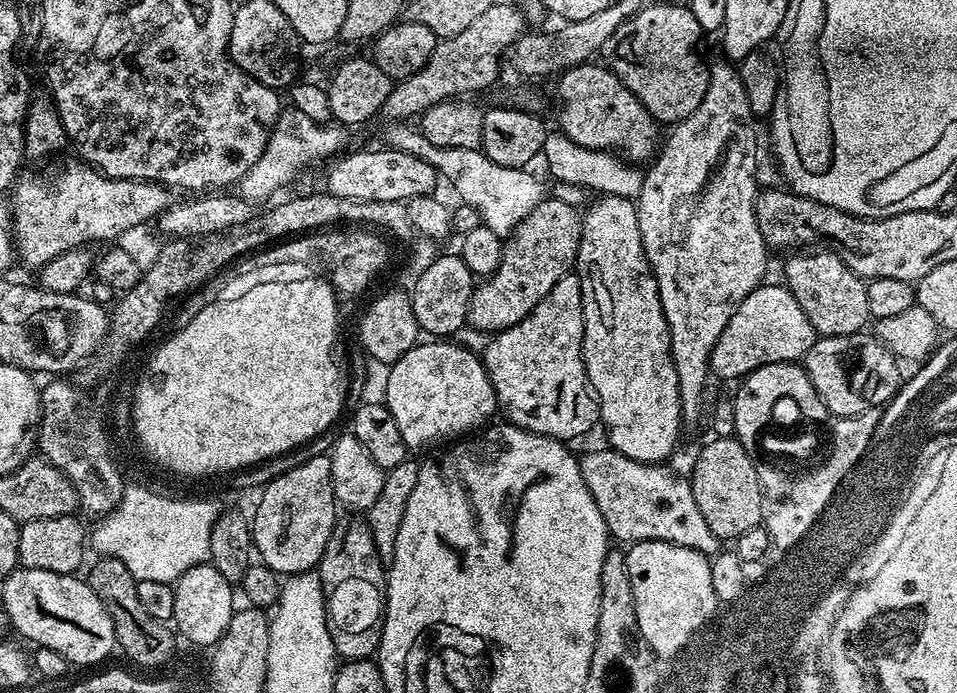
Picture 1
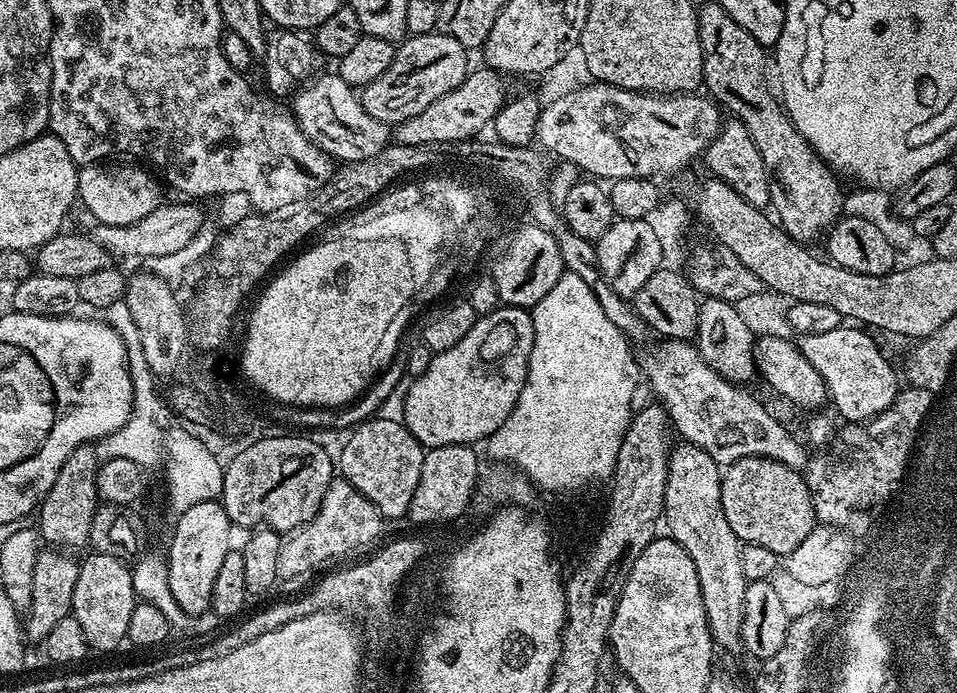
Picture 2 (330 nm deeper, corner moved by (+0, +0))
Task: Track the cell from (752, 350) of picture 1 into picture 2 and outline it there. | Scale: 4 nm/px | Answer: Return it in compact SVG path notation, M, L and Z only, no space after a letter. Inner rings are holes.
M841 326L829 333L806 333L799 337L800 352L822 374L826 382L830 404L840 411L844 422L863 424L882 414L894 402L898 385L898 372L892 369L879 346L867 336L869 333L860 326Z

